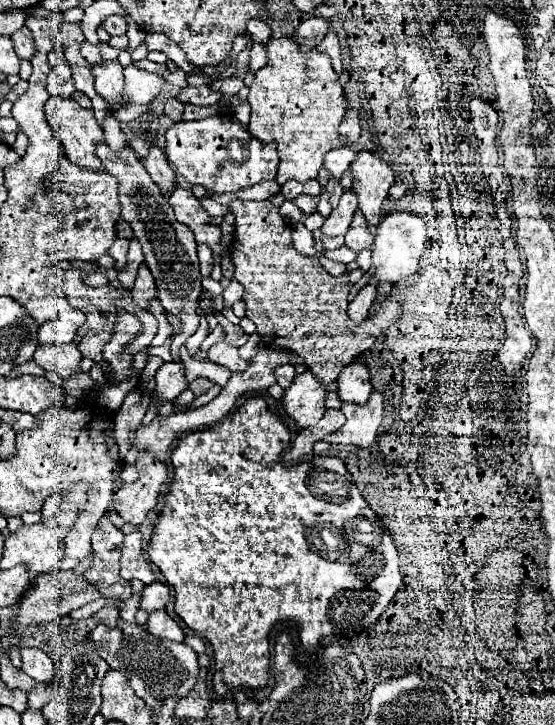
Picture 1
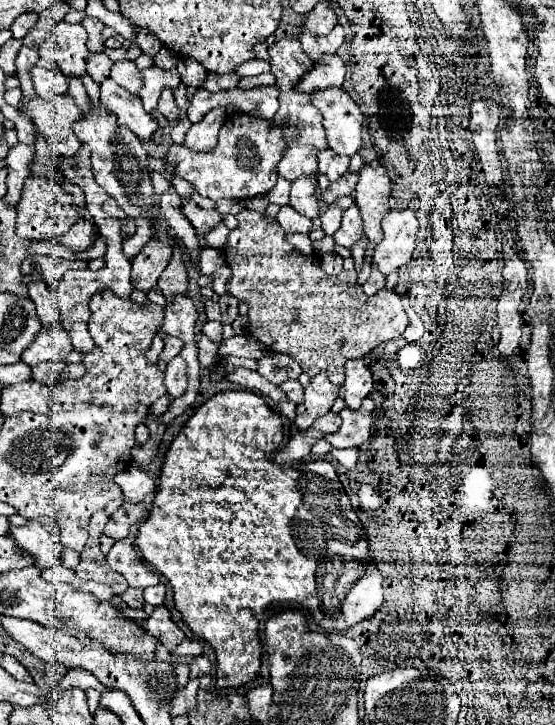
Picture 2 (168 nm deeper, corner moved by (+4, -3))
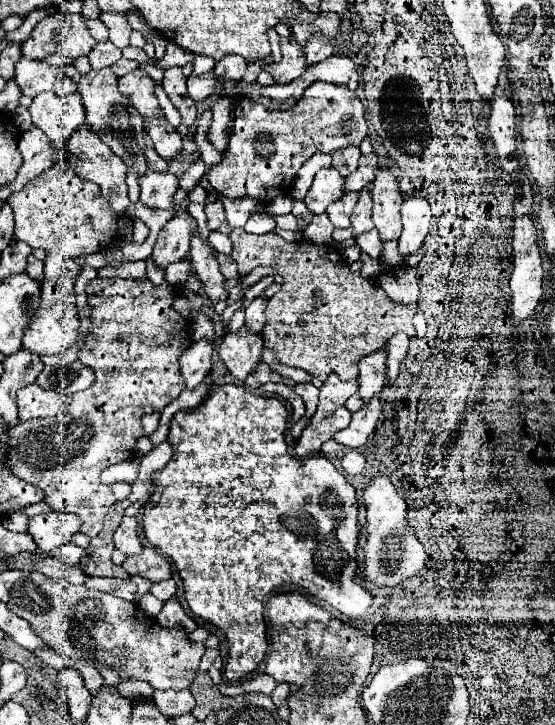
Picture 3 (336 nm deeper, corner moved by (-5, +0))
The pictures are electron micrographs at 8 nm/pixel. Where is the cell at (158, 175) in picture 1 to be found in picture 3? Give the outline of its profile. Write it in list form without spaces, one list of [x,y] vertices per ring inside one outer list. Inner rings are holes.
[[[196,232],[192,238],[192,250],[190,250],[192,268],[200,276],[206,296],[216,304],[220,300],[224,300],[224,302],[228,300],[228,290],[226,290],[226,278],[222,276],[218,262],[212,254],[214,254],[212,246],[208,242],[204,242],[200,238],[200,234]]]

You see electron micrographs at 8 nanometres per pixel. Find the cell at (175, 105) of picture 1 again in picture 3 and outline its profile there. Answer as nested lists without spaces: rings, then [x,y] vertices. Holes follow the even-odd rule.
[[[168,68],[164,72],[164,92],[172,100],[172,104],[178,108],[184,126],[192,128],[196,124],[198,112],[196,112],[194,100],[190,98],[190,94],[186,90],[186,76],[182,74],[180,68]]]

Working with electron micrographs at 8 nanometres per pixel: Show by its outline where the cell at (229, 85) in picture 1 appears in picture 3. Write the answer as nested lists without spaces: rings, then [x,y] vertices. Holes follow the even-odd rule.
[[[234,54],[224,56],[222,60],[216,62],[214,72],[222,80],[234,80],[234,82],[238,82],[244,76],[244,72],[246,72],[246,60],[242,60],[242,56],[234,56]]]

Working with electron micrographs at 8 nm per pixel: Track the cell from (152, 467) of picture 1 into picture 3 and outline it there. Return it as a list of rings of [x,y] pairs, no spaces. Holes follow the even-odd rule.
[[[130,516],[122,518],[122,524],[118,526],[118,530],[114,534],[114,546],[126,556],[136,556],[138,552],[142,552],[136,518],[130,518]]]

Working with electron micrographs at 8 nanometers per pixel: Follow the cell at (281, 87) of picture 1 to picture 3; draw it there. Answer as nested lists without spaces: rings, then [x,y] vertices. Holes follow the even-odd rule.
[[[282,38],[280,46],[282,46],[282,60],[266,66],[266,70],[274,76],[278,84],[286,84],[306,70],[306,58],[298,42],[292,38]]]

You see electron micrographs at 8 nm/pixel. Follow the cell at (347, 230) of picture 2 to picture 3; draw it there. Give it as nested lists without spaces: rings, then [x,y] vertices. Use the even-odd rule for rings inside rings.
[[[366,186],[360,190],[360,200],[352,212],[352,230],[358,236],[358,234],[368,232],[372,228],[374,228],[374,224],[372,224],[372,198],[370,198],[370,186]]]

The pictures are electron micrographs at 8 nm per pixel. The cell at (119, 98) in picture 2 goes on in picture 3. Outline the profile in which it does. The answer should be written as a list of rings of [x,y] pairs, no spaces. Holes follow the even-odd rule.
[[[150,120],[146,122],[146,134],[150,136],[156,152],[166,160],[174,160],[182,154],[182,138],[166,120]]]

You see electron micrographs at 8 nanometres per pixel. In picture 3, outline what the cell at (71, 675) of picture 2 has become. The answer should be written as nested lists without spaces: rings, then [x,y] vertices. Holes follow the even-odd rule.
[[[120,682],[116,686],[116,690],[124,696],[124,698],[130,698],[132,702],[134,700],[150,700],[152,698],[152,688],[150,684],[146,682]]]

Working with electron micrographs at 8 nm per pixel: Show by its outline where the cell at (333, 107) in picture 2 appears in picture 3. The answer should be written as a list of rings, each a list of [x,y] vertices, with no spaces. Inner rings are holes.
[[[326,82],[310,84],[290,110],[266,110],[254,100],[236,100],[234,132],[224,152],[224,160],[208,172],[208,182],[230,200],[254,198],[268,204],[280,194],[288,194],[300,166],[314,154],[332,154],[346,146],[360,146],[368,136],[364,106],[346,86]]]

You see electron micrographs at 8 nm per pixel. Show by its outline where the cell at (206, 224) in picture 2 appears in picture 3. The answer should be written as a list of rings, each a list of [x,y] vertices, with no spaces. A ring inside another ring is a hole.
[[[220,200],[206,204],[206,216],[208,216],[208,228],[210,230],[218,230],[222,222],[226,222],[226,214],[224,214],[224,206]]]

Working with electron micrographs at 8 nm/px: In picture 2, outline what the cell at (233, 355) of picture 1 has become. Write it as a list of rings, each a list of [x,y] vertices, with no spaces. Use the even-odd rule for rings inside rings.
[[[239,367],[239,369],[235,369],[233,373],[227,373],[227,379],[229,379],[231,383],[237,383],[237,385],[245,387],[245,389],[257,389],[257,391],[261,391],[263,395],[271,397],[273,401],[283,401],[283,399],[287,399],[285,393],[283,393],[277,385],[269,383],[269,381],[267,381],[263,375],[259,375],[257,371],[249,371],[249,369]]]

